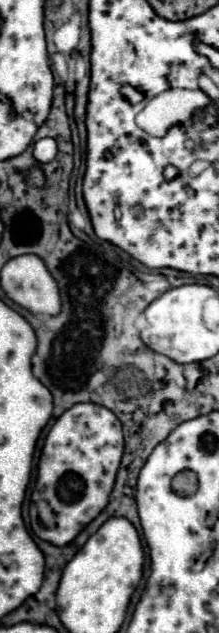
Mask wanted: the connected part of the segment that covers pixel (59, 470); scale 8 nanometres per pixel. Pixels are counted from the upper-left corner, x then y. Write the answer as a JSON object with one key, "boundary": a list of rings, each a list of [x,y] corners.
{"boundary":[[[77,403],[75,407],[67,409],[47,433],[39,467],[37,467],[37,483],[31,495],[35,503],[43,499],[51,505],[57,525],[55,529],[45,529],[39,525],[35,527],[35,533],[43,541],[49,541],[57,547],[63,547],[69,541],[73,541],[75,535],[79,533],[79,527],[89,525],[105,509],[115,485],[115,475],[121,463],[121,457],[123,457],[123,431],[121,431],[121,421],[113,411],[109,411],[107,407],[99,407],[97,403]]]}

